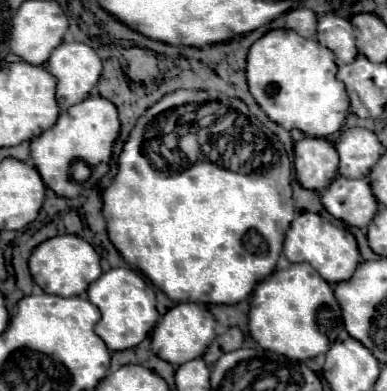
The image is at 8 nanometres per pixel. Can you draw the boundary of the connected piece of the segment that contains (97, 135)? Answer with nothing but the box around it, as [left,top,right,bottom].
[31,98,119,198]

